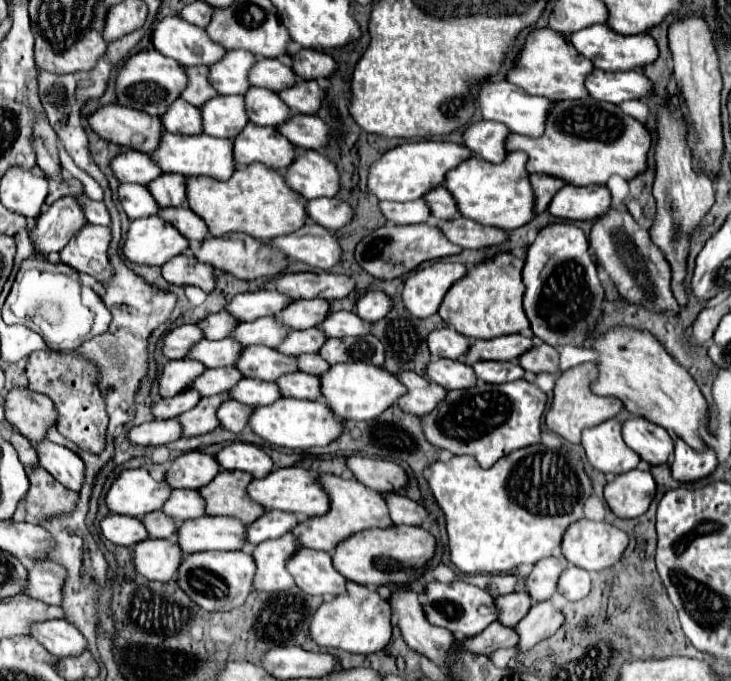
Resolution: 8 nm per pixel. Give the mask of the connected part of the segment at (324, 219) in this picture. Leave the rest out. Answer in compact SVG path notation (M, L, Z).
M314 198L306 202L308 218L328 230L338 230L350 222L350 206L340 198Z

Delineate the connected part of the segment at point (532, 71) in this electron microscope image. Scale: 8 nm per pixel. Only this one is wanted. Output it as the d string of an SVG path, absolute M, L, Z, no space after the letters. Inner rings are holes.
M550 28L532 30L514 60L512 68L506 74L506 80L518 88L522 88L530 96L544 96L548 100L578 100L586 94L584 78L592 72L594 64L570 46L570 40Z

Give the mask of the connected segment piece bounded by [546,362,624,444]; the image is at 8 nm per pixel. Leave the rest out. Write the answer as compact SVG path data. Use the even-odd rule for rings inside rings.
M586 362L586 364L574 366L574 368L562 372L560 378L556 380L554 400L552 400L552 406L550 406L548 414L546 414L546 426L548 426L548 430L556 432L558 436L562 436L564 440L568 440L572 444L580 444L582 430L598 426L604 420L614 418L624 408L624 404L618 398L594 396L590 392L590 388L588 388L594 378L596 378L596 364L594 362Z

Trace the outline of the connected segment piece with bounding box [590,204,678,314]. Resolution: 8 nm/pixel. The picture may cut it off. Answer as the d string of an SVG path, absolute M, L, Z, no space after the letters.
M612 204L608 212L594 222L590 232L590 248L602 262L608 276L614 280L622 298L630 298L648 310L670 310L674 314L678 312L678 302L670 288L670 264L666 262L662 250L656 248L656 244L650 240L648 230L644 230L624 206Z

